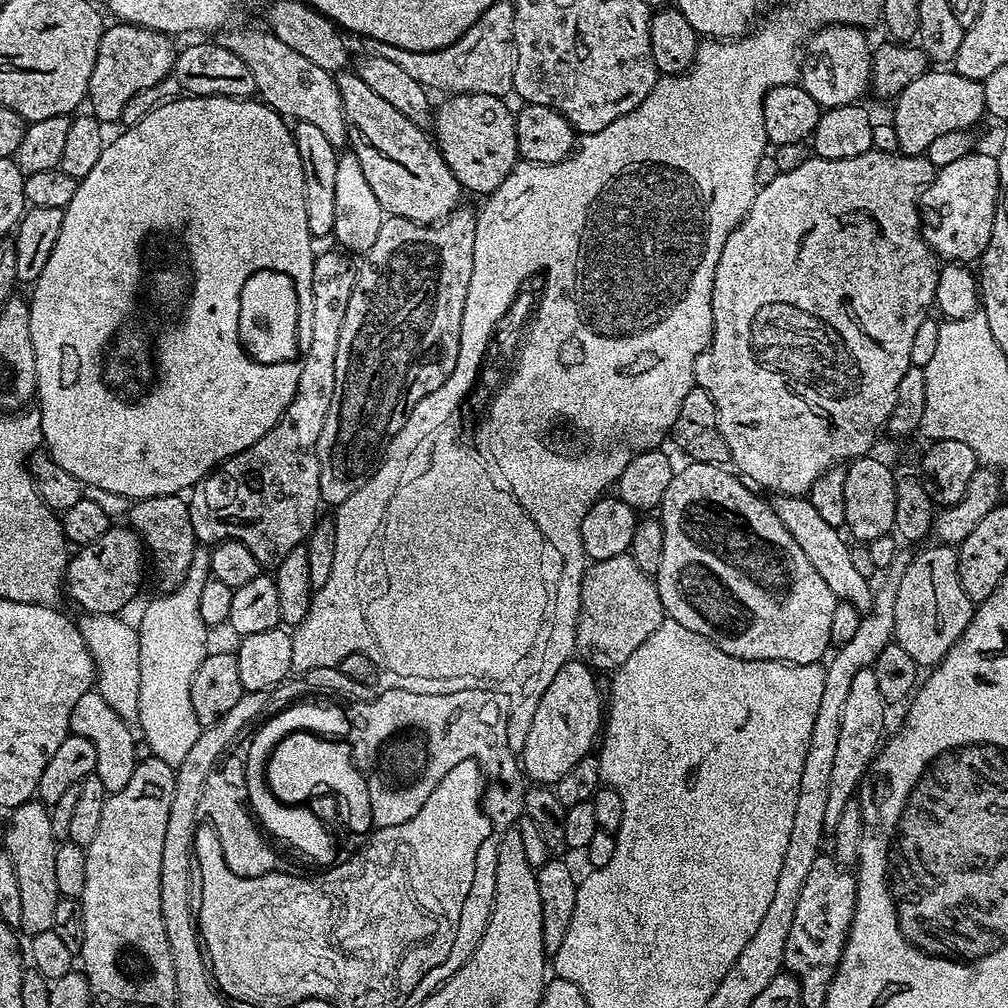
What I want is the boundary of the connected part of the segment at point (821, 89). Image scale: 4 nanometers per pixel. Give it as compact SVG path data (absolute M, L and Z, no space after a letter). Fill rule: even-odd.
M829 24L826 28L818 28L807 37L806 47L802 52L799 83L820 104L821 109L837 108L843 104L857 103L863 92L867 93L872 78L873 49L868 48L865 29L854 28L850 24Z

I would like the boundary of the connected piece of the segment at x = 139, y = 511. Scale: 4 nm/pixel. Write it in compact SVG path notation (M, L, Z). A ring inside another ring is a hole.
M180 494L138 500L129 507L126 520L144 543L151 567L152 564L156 567L156 576L165 584L163 587L171 590L182 583L190 566L190 558L194 558L198 547L194 526L190 522L188 500Z

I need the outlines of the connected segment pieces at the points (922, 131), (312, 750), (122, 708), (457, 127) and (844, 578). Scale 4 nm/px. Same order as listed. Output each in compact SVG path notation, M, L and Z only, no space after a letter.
M929 70L923 72L918 78L914 78L914 82L910 82L910 86L906 86L906 90L902 90L894 97L893 104L896 105L892 108L890 121L898 136L899 151L906 156L923 156L927 153L930 142L934 142L934 138L939 138L940 135L950 134L951 132L972 130L972 127L980 119L985 119L986 116L986 101L981 81L962 78L962 74L958 74L954 70Z
M295 731L281 737L270 753L265 766L266 783L274 797L290 805L308 802L312 796L324 792L334 792L350 806L341 809L349 833L354 834L357 830L364 836L373 829L376 815L370 802L370 782L358 770L353 757L354 751L347 741Z
M84 614L79 617L80 633L96 663L94 688L100 692L108 706L128 725L135 725L140 719L138 714L138 686L142 682L144 669L138 662L140 653L140 633L119 615L94 616Z
M462 92L441 99L434 112L434 143L439 148L442 158L450 166L454 178L458 178L461 189L472 192L490 194L510 174L510 170L518 162L518 134L516 133L516 117L513 109L504 105L505 101L499 96L490 94L474 94Z
M777 495L771 505L786 530L790 531L794 542L809 559L810 566L814 566L814 570L818 570L818 575L825 580L826 586L830 586L837 601L852 604L861 614L869 611L874 595L873 585L866 578L862 578L862 574L858 574L857 568L854 567L854 558L850 557L851 545L846 538L845 542L840 536L841 531L824 521L809 497Z

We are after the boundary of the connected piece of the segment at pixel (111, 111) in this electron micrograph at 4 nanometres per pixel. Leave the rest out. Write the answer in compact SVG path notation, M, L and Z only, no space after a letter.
M112 22L105 27L102 42L98 42L98 58L94 62L94 74L90 74L90 86L86 104L91 115L101 125L119 121L122 106L150 86L158 86L165 78L173 75L177 49L172 48L173 37L164 32L143 28L141 24Z

